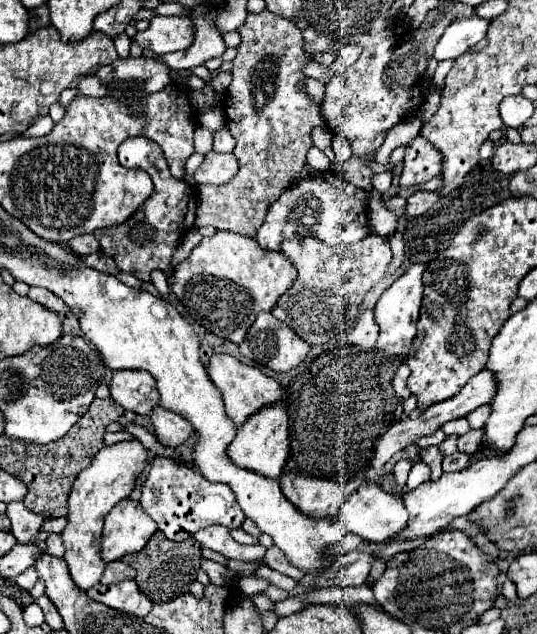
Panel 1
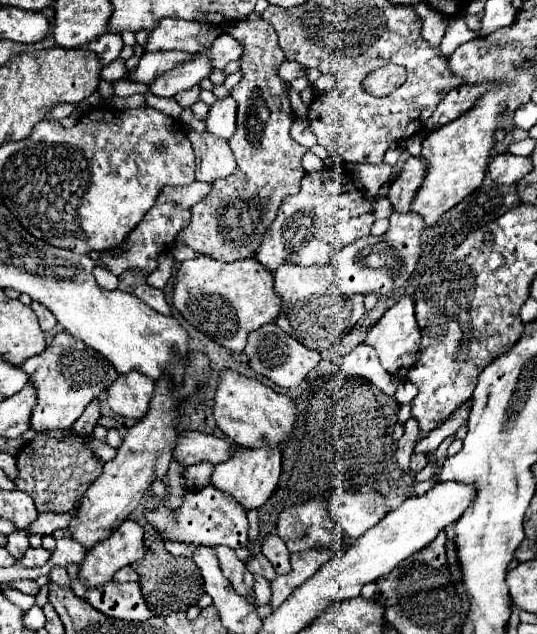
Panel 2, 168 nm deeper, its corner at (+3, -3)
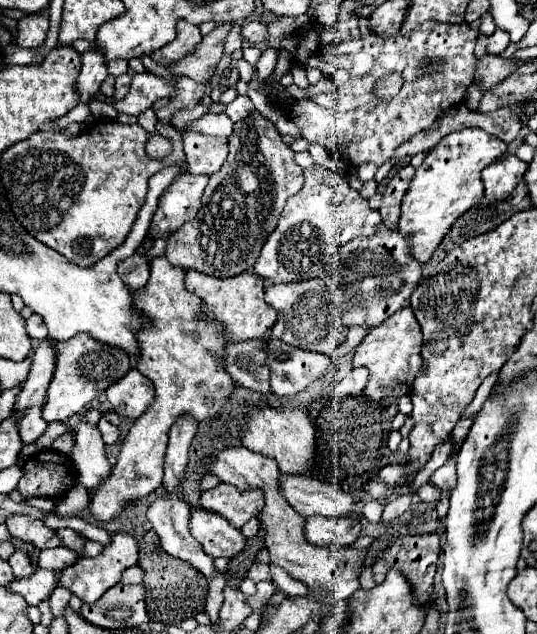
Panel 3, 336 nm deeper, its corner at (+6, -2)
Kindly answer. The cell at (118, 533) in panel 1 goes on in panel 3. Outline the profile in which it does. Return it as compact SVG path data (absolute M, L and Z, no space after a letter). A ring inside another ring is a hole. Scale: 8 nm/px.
M118 533L118 535L112 535L112 543L108 547L104 547L102 555L98 555L98 557L82 557L82 559L78 559L76 565L64 569L60 573L58 585L66 587L82 603L94 603L110 587L114 587L122 577L122 571L136 565L136 561L138 561L138 541L134 537L130 537L128 533Z

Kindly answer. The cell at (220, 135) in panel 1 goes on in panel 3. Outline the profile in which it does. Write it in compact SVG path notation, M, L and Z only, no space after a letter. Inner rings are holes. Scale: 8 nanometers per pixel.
M238 95L232 103L226 105L226 115L228 115L234 123L240 121L240 119L246 119L252 111L254 111L254 105L252 105L250 97L246 97L246 95Z

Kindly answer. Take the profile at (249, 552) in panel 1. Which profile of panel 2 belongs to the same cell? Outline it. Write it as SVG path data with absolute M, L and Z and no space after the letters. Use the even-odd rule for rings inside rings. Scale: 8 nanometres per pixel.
M213 546L215 556L219 558L219 566L225 574L225 578L233 584L233 588L237 590L237 594L249 596L249 590L253 588L253 574L245 568L245 564L237 558L235 550L225 548L225 546Z

